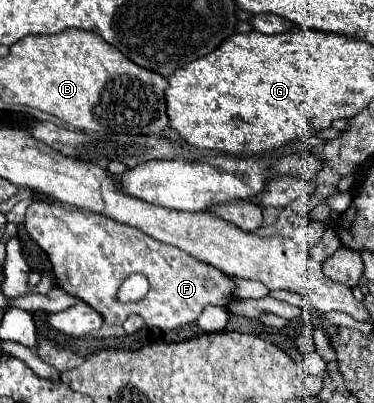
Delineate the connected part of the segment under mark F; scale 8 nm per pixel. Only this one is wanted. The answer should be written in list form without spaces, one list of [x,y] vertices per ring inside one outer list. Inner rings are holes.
[[[34,201],[26,211],[26,231],[46,251],[58,287],[88,303],[108,325],[122,325],[130,315],[138,313],[148,327],[176,329],[194,323],[206,305],[218,305],[226,313],[232,313],[230,303],[236,299],[234,281],[226,273],[210,265],[200,265],[188,253],[160,245],[160,241],[138,229],[120,225],[104,215]],[[132,273],[146,275],[150,289],[136,303],[120,303],[118,289]]]

